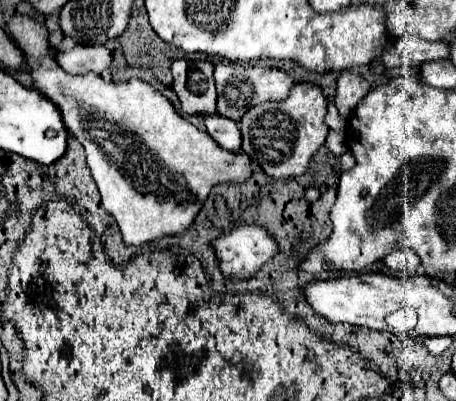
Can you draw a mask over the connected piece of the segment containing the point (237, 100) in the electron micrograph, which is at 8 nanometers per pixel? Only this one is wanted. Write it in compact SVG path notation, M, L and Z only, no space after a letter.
M221 60L215 64L215 84L217 84L217 114L239 122L249 108L261 102L285 100L291 88L297 84L297 80L279 68L261 68L261 66L245 68L243 64Z

